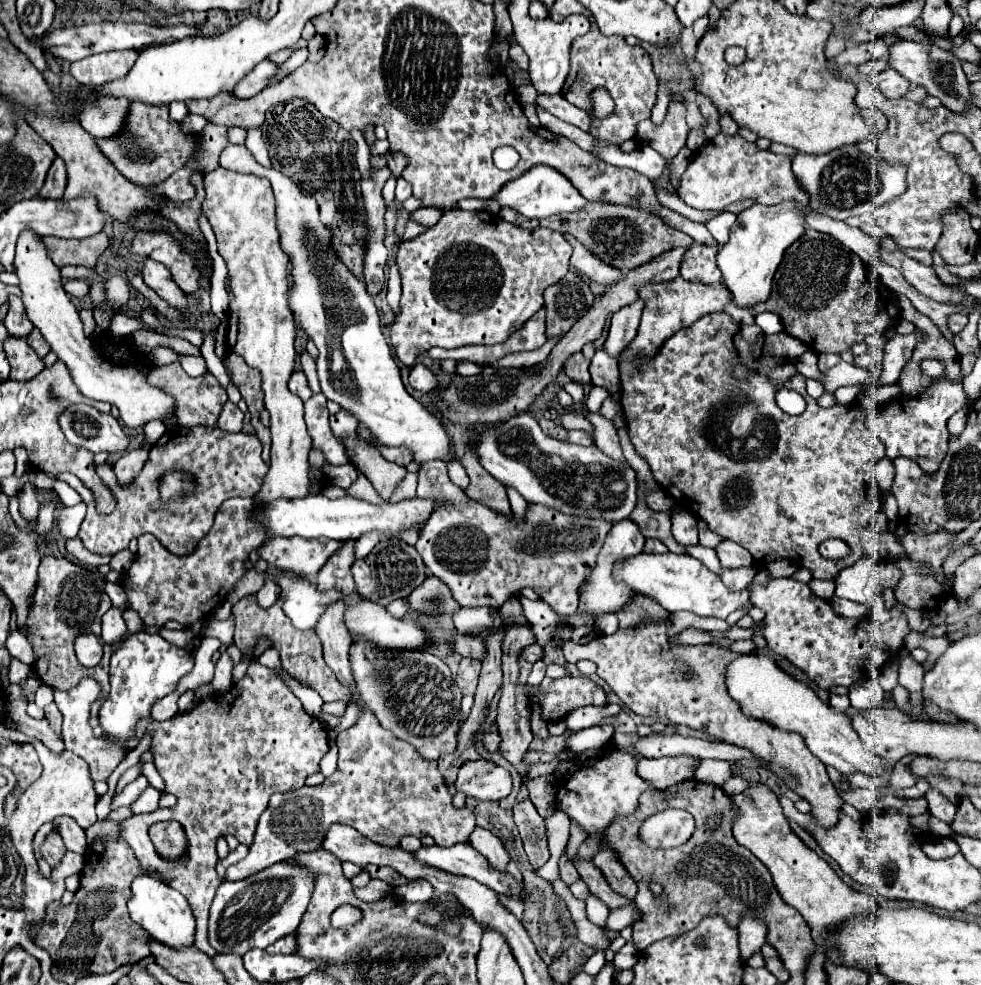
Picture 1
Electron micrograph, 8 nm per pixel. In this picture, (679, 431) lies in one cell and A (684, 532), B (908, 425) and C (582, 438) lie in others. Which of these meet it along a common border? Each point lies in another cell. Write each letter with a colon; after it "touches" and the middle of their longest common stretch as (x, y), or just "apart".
A: touches (692, 512)
B: touches (874, 435)
C: apart

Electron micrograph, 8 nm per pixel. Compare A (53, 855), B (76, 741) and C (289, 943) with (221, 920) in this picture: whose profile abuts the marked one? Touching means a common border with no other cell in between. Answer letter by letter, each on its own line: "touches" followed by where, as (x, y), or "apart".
A: apart
B: touches (214, 896)
C: touches (281, 937)

